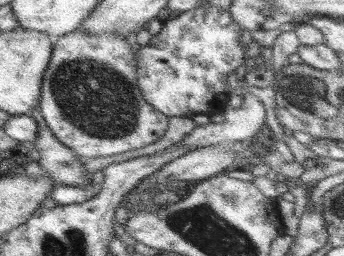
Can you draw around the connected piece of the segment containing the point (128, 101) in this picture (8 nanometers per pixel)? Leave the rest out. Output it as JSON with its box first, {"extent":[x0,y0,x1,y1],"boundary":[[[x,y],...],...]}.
{"extent":[35,29,168,159],"boundary":[[[79,29],[52,40],[51,56],[42,74],[39,104],[35,109],[63,146],[82,159],[105,158],[147,146],[164,133],[168,117],[145,102],[136,86],[135,44],[129,45],[119,33],[90,35]]]}

